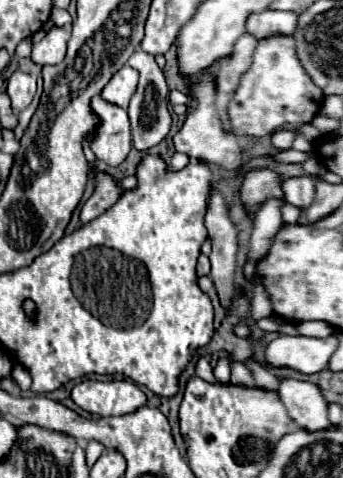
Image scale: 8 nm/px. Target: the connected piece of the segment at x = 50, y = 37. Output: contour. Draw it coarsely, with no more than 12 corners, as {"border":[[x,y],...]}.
{"border":[[53,27],[33,45],[37,65],[61,63],[69,31]]}

